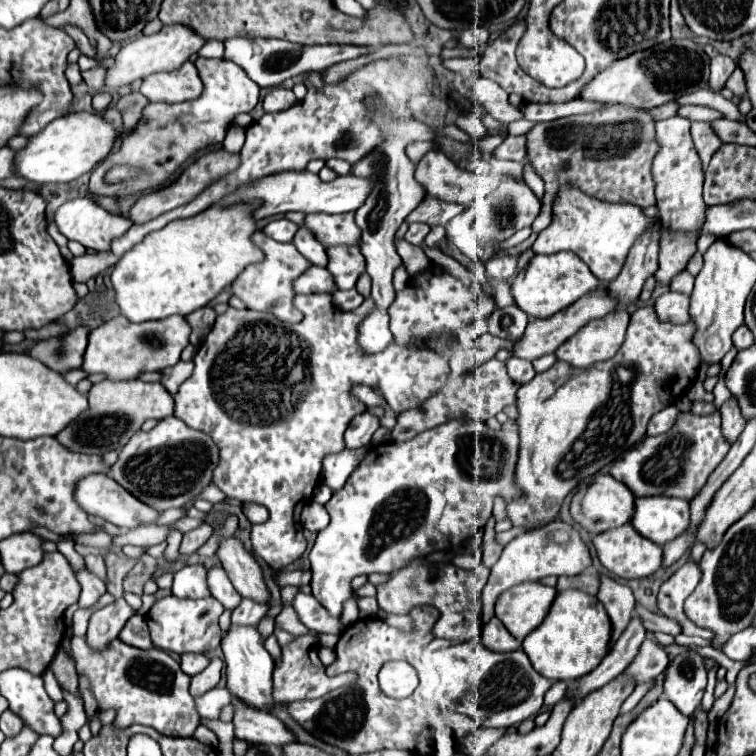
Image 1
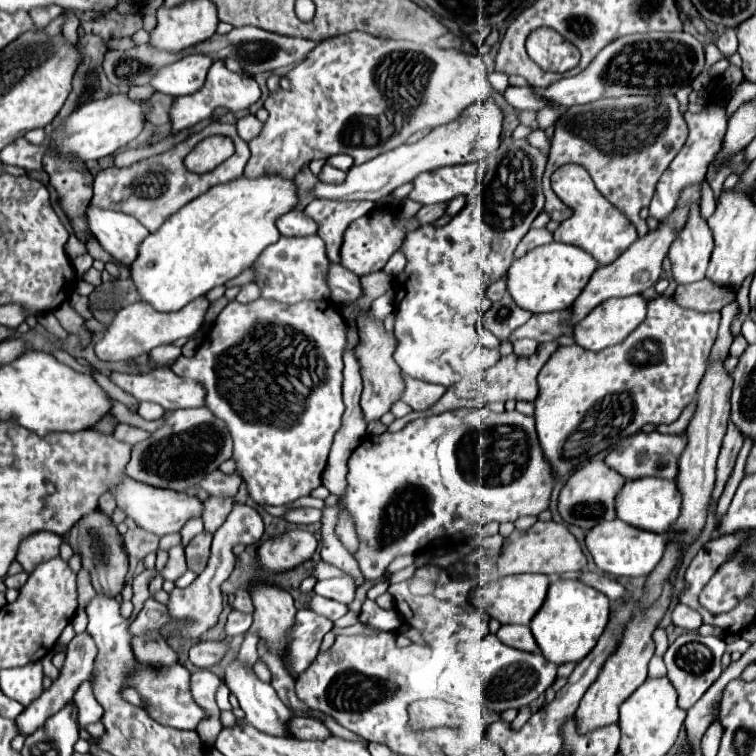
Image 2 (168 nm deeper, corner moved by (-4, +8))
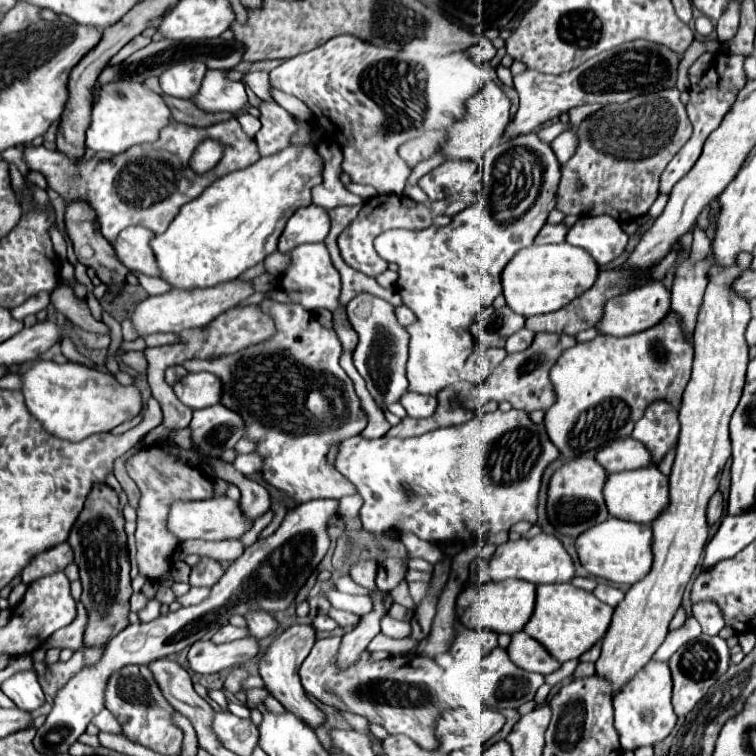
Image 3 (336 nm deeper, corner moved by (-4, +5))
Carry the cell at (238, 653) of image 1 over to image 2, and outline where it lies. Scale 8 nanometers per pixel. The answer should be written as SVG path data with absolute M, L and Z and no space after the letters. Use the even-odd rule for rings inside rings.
M232 660L226 668L226 684L230 688L230 692L238 698L240 702L240 708L246 712L246 722L254 728L258 728L260 732L264 734L270 734L270 736L286 736L286 738L292 738L292 734L288 732L288 722L294 718L292 710L288 710L288 706L278 698L278 694L274 692L274 688L270 684L264 684L256 678L254 670Z

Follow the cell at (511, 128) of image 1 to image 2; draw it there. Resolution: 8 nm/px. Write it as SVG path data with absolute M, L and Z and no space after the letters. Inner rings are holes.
M542 108L542 110L538 112L540 128L542 128L542 130L546 130L548 126L552 126L552 124L554 124L554 120L558 120L558 116L560 116L560 110L558 110L558 108Z

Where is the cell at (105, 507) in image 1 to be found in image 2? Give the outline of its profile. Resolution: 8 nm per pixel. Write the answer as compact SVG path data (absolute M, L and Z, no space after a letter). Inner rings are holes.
M124 476L124 480L114 486L116 490L116 504L126 510L126 514L146 532L154 532L158 536L166 536L172 532L180 532L182 526L192 520L200 518L204 510L204 502L194 496L194 494L184 494L184 492L170 492L162 488L150 488L142 482L134 482L132 478Z

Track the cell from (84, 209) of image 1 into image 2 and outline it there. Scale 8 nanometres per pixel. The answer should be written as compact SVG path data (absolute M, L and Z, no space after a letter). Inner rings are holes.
M94 204L88 208L88 224L100 246L122 264L132 264L138 246L148 236L148 230L132 216L112 210L100 210Z

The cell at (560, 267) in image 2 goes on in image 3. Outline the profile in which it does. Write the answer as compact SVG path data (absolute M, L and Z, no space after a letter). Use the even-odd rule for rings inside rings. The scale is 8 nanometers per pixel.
M570 243L560 245L532 245L514 255L502 271L502 287L506 305L524 317L544 315L562 309L572 299L588 291L598 277L598 265L588 251Z

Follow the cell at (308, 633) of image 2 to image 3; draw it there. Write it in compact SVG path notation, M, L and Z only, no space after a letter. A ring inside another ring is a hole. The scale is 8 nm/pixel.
M316 615L316 617L312 619L312 627L314 627L316 631L332 631L332 629L338 627L338 623L334 623L334 619L330 619L328 615Z

